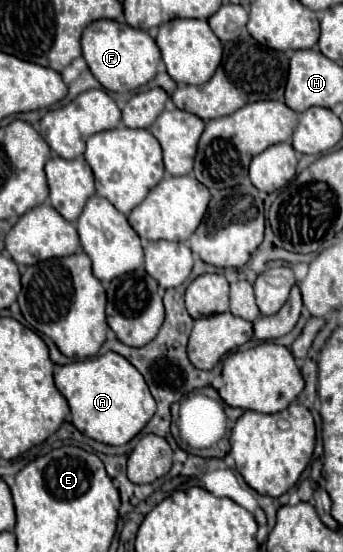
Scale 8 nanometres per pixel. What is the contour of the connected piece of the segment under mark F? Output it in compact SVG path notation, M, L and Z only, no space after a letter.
M96 20L84 30L82 56L94 78L110 92L130 92L148 84L160 62L160 50L148 32L116 20Z

